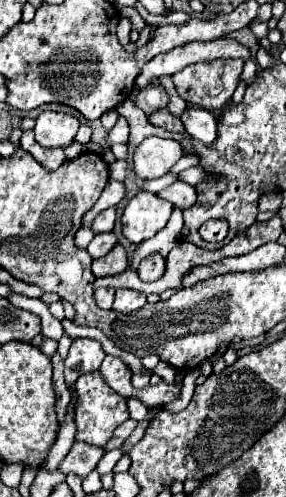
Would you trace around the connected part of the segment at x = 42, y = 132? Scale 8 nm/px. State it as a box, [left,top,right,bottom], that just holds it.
[35,112,79,148]

